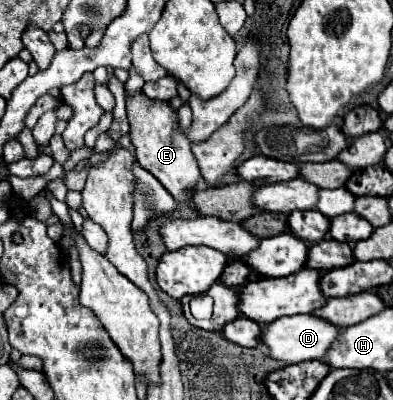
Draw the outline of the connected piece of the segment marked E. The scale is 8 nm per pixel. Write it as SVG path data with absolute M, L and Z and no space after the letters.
M142 91L130 97L130 103L126 103L126 111L130 121L130 135L134 135L134 147L140 165L146 167L154 177L158 177L158 181L168 189L174 199L182 203L190 201L190 193L196 189L196 183L200 179L200 169L190 151L188 137L178 129L176 111L162 101L146 103L146 95L142 95Z

